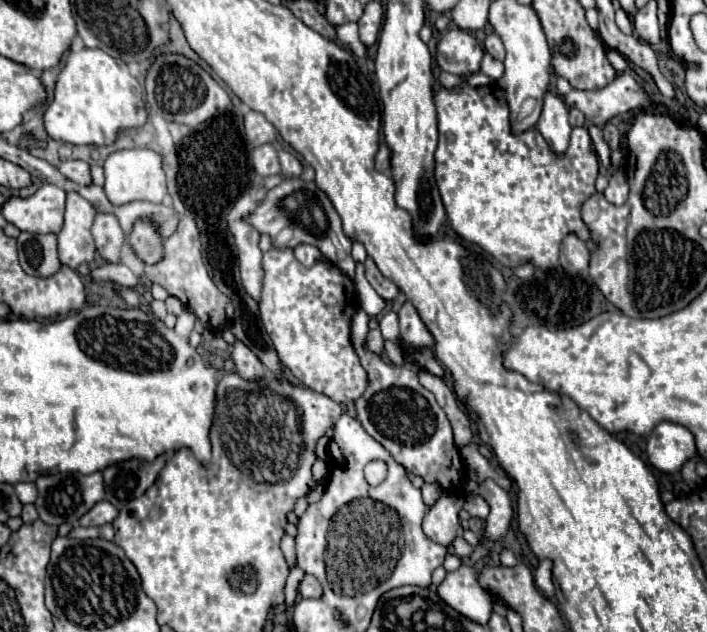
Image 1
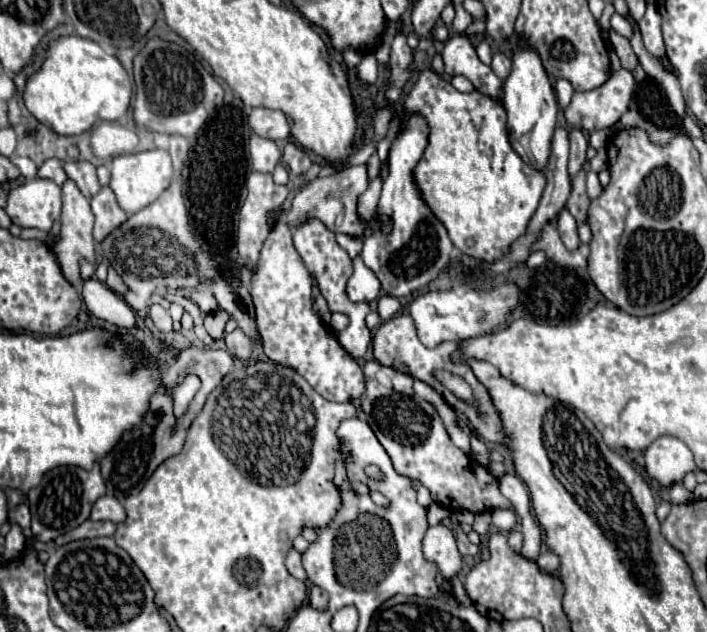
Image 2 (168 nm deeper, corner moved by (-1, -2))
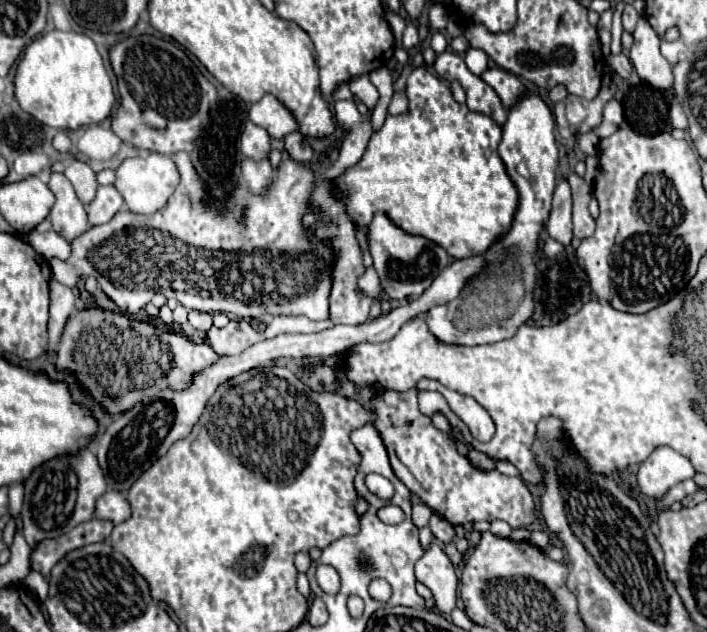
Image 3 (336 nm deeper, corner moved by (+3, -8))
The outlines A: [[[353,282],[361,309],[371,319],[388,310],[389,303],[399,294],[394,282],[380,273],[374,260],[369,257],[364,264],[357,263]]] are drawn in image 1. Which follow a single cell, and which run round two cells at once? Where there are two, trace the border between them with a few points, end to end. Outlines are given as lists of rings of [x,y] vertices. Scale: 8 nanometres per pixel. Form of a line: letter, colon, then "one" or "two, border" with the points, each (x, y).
A: two, border (363, 264), (365, 278), (388, 303)

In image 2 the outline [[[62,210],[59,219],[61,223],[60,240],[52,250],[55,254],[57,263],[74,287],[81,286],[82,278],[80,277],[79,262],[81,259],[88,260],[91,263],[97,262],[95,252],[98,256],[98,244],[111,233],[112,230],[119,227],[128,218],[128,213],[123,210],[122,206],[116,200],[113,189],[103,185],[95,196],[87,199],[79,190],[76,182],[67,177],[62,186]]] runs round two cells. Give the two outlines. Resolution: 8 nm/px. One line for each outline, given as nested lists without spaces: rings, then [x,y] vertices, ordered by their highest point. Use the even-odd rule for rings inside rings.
[[[67,177],[62,186],[62,210],[59,219],[61,223],[60,240],[52,250],[55,254],[57,263],[63,272],[63,276],[67,278],[74,287],[81,286],[82,278],[80,277],[79,262],[81,259],[88,260],[91,263],[97,262],[95,252],[98,256],[98,245],[94,240],[94,215],[90,208],[90,199],[85,198],[79,190],[76,182]]]
[[[103,185],[95,196],[90,198],[90,208],[94,215],[93,236],[97,245],[128,218],[128,213],[116,200],[113,189]]]

